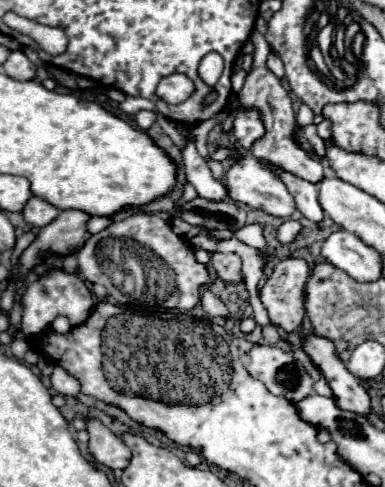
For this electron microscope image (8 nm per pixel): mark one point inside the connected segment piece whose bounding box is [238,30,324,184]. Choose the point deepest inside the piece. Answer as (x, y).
(262, 90)

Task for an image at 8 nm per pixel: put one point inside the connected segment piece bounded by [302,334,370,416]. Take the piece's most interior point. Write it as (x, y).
(348, 394)

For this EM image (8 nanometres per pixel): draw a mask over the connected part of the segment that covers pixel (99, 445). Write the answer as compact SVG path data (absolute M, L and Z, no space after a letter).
M88 416L86 424L88 424L86 430L90 434L88 448L90 448L92 456L100 464L106 464L112 470L126 468L130 462L130 456L132 456L130 448L118 436L114 436L98 418Z

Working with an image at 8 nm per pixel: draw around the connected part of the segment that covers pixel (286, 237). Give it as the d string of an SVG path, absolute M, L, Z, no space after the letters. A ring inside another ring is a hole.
M286 220L286 222L282 222L282 224L278 226L276 238L278 238L282 244L290 244L290 242L298 236L300 228L302 228L300 222L296 222L296 220Z

